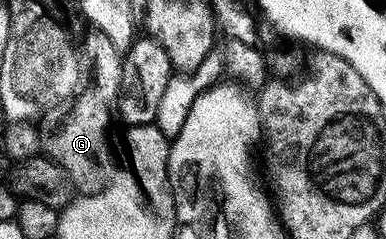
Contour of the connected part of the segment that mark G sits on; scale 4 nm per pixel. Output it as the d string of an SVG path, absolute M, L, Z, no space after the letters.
M90 32L86 38L86 56L84 52L85 61L90 61L90 75L88 73L85 75L84 81L70 106L74 107L71 108L70 115L63 120L62 127L52 131L51 134L47 133L44 138L45 157L49 158L51 162L60 164L60 168L64 168L64 172L68 172L72 176L74 187L77 193L82 196L104 193L114 183L114 176L120 169L120 163L114 159L114 146L110 143L110 129L114 126L114 118L116 122L118 97L122 95L123 57L124 54L112 44L106 35Z

